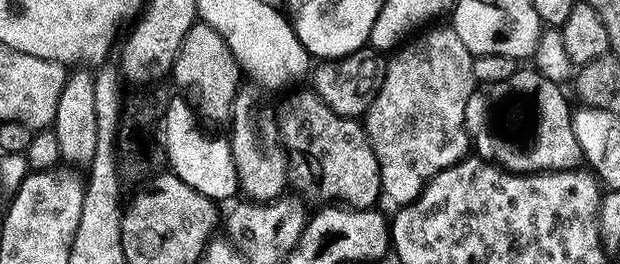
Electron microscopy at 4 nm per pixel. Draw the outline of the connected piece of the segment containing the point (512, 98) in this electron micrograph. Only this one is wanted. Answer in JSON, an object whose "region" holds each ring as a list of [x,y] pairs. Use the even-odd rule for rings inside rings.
{"region":[[[491,85],[491,95],[500,99],[492,120],[492,140],[496,143],[495,163],[510,172],[563,172],[581,163],[582,153],[574,134],[572,112],[561,85],[553,88],[499,88]]]}

